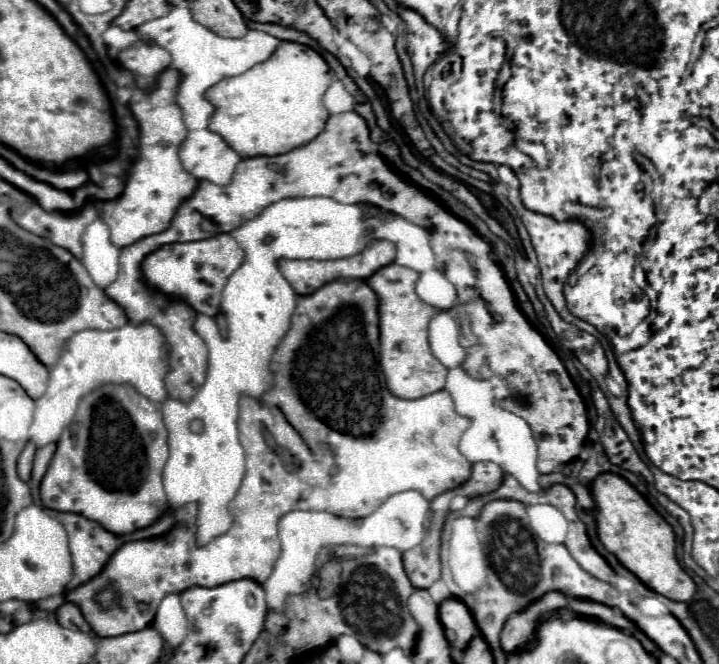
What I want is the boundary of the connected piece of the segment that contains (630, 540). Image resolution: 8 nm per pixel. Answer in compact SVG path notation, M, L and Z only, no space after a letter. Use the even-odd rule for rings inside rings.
M601 473L591 481L591 493L597 507L595 521L601 543L649 589L671 601L691 601L695 581L675 557L675 533L671 525L619 475Z

